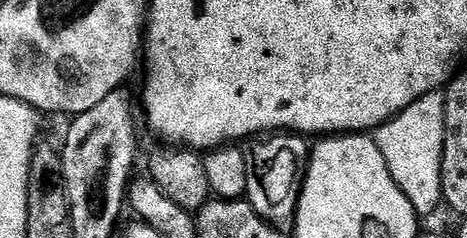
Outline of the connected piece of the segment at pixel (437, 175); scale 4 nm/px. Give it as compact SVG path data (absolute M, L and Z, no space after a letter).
M440 90L414 100L410 108L398 112L389 122L377 126L374 131L382 160L386 160L390 176L394 176L394 184L402 188L402 192L410 200L410 204L414 204L417 215L420 216L434 213L444 202L442 152L445 132L446 104Z

